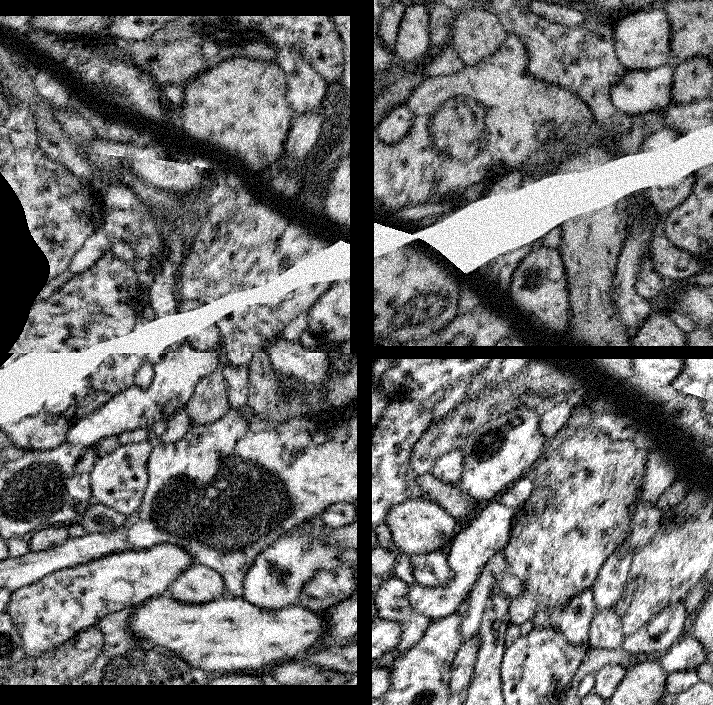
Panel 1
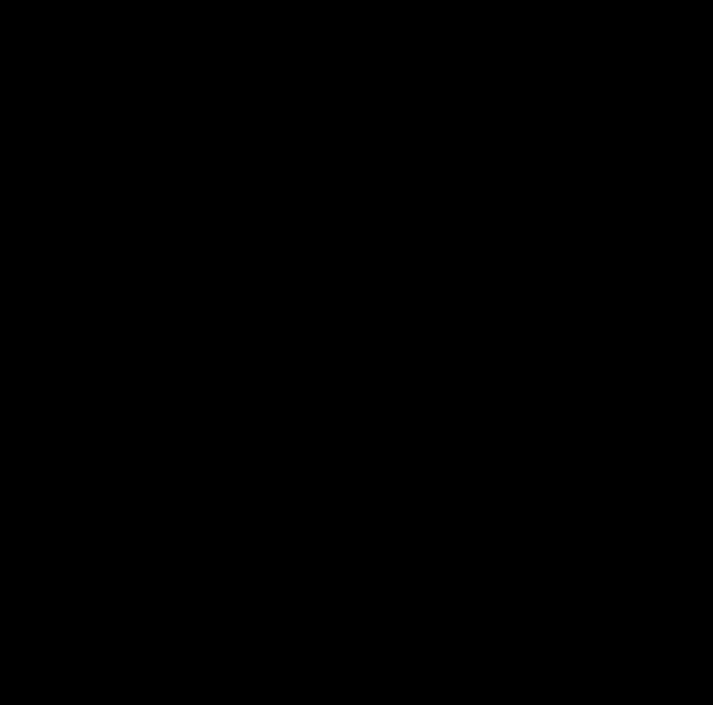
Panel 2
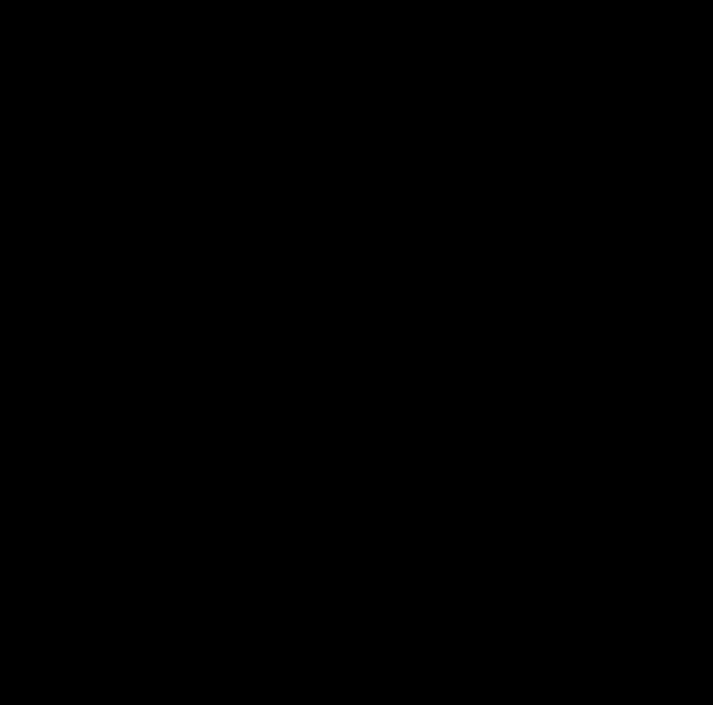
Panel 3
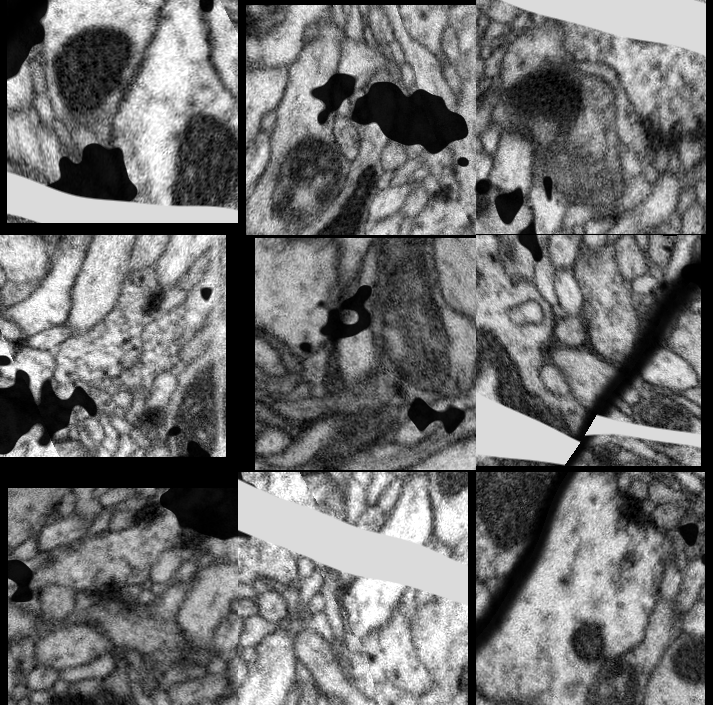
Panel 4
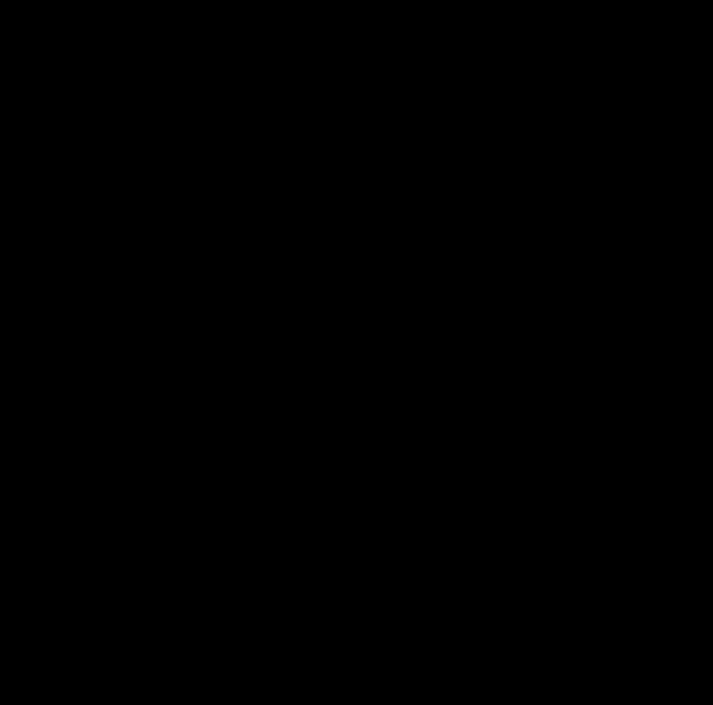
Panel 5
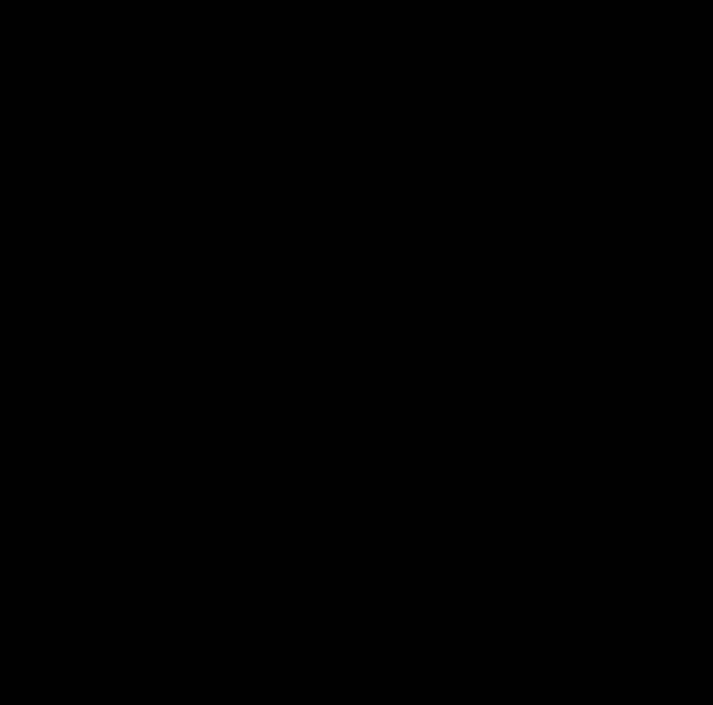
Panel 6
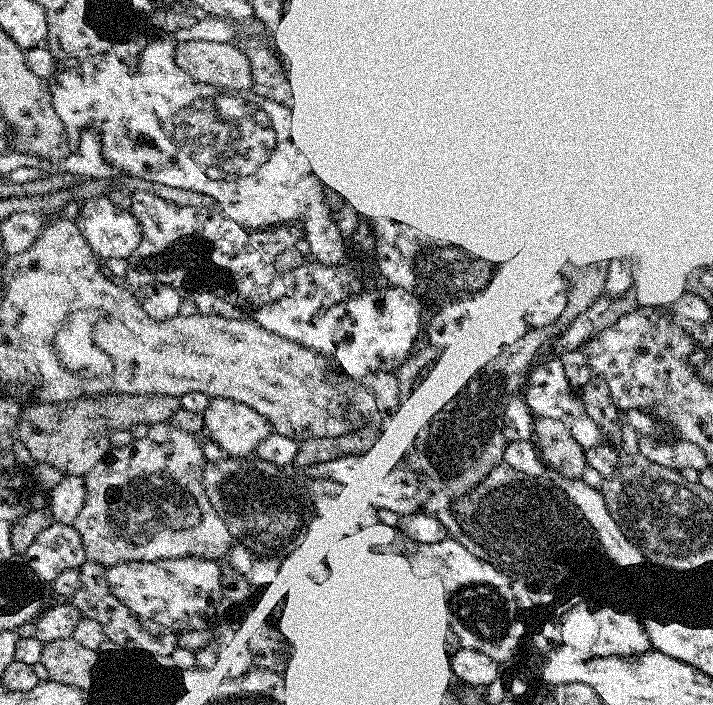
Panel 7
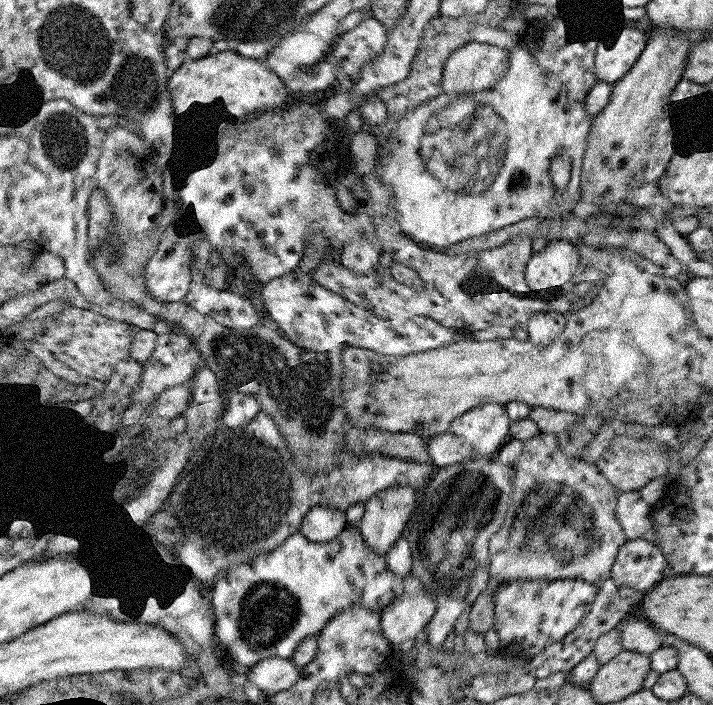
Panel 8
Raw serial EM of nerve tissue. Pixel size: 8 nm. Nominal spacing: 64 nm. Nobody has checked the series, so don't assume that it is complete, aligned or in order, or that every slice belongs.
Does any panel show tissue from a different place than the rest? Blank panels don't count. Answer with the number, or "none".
4

